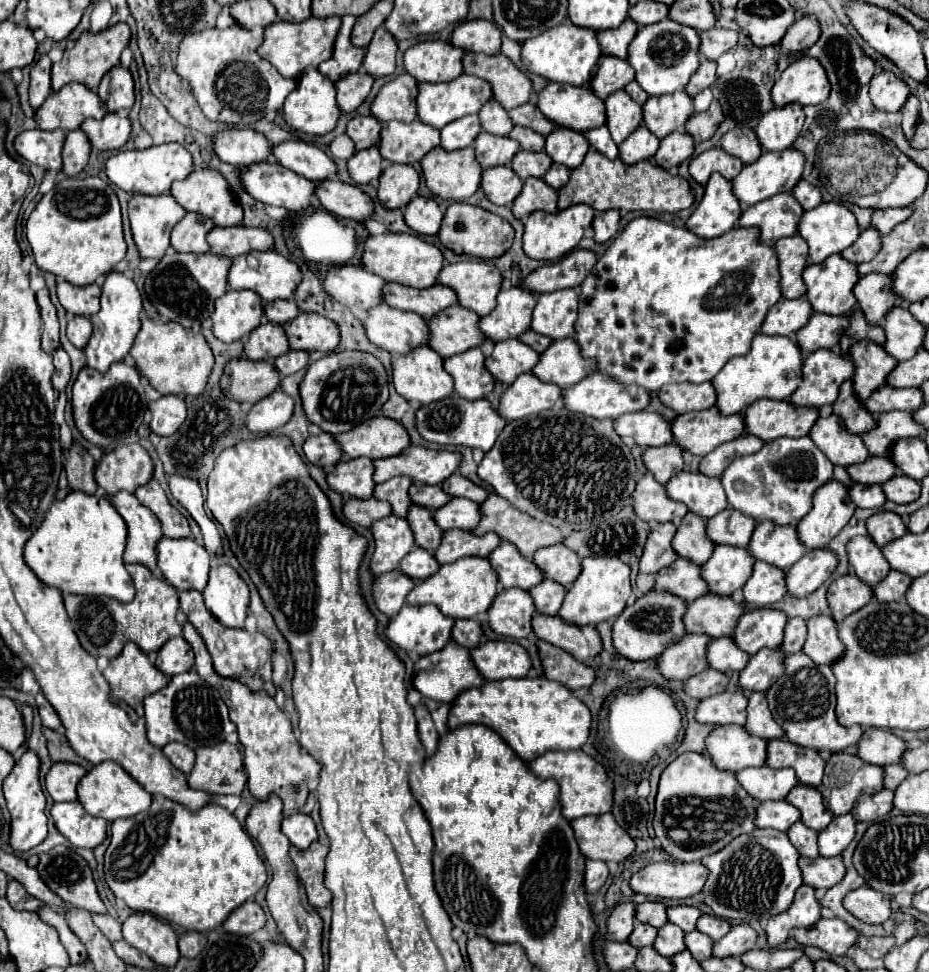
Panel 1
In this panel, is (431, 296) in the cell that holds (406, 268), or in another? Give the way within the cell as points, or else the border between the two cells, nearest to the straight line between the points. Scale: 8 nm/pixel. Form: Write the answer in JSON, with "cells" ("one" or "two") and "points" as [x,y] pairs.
{"cells":"two","points":[[385,282],[399,283],[402,285],[407,285],[408,287],[415,287],[418,289],[423,289],[438,283]]}

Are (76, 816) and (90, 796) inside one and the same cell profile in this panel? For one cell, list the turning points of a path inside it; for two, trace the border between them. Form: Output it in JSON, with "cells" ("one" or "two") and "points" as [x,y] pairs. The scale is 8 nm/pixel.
{"cells":"two","points":[[77,800],[82,804],[82,807],[90,815],[95,815],[96,817],[103,817],[104,819],[106,819],[107,822],[109,822],[110,825]]}

